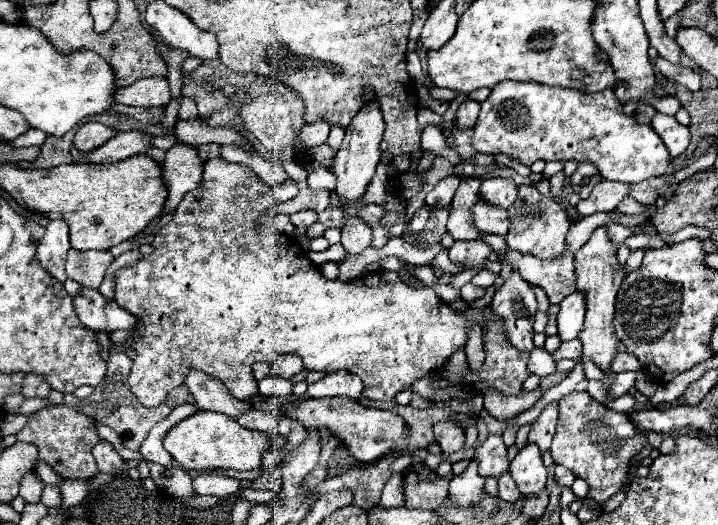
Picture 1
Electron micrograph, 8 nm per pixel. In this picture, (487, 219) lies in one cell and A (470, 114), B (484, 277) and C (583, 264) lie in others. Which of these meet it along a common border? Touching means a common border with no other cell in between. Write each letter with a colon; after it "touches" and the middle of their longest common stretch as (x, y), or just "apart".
A: apart
B: apart
C: apart

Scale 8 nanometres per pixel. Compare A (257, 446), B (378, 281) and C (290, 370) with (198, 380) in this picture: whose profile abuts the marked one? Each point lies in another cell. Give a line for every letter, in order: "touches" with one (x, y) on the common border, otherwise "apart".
A: touches (218, 412)
B: touches (218, 379)
C: apart

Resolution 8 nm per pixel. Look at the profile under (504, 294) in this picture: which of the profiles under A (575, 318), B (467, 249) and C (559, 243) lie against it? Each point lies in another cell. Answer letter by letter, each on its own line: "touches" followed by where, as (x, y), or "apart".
A: apart
B: apart
C: apart

